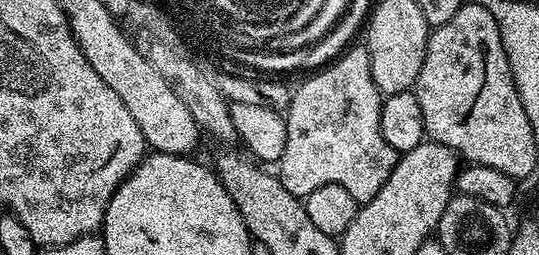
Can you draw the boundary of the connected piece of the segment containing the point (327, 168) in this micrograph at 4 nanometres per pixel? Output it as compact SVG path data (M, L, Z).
M351 44L341 55L334 57L325 67L311 72L310 78L299 89L295 88L290 96L290 104L284 110L286 119L286 142L284 155L276 162L276 176L284 183L287 191L292 191L299 199L305 199L316 187L336 183L352 195L352 199L364 202L372 199L388 175L396 167L399 153L392 147L380 131L380 111L384 100L382 92L372 79L372 63L368 59L365 44Z

